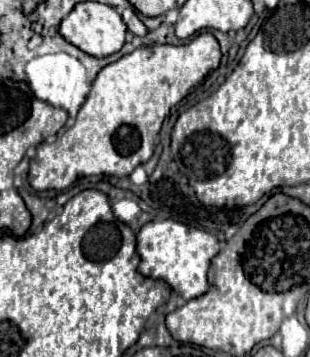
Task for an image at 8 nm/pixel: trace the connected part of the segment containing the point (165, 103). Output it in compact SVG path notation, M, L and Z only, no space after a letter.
M200 33L184 45L178 45L178 47L146 45L106 65L94 79L92 89L78 111L76 123L54 141L44 141L38 145L34 159L30 159L30 171L28 171L28 183L32 185L32 189L62 191L70 187L76 179L88 177L88 175L116 175L116 177L130 175L138 165L146 163L152 157L162 121L170 113L172 105L182 101L192 87L196 87L212 69L216 69L220 65L220 57L222 53L216 37L212 33Z

